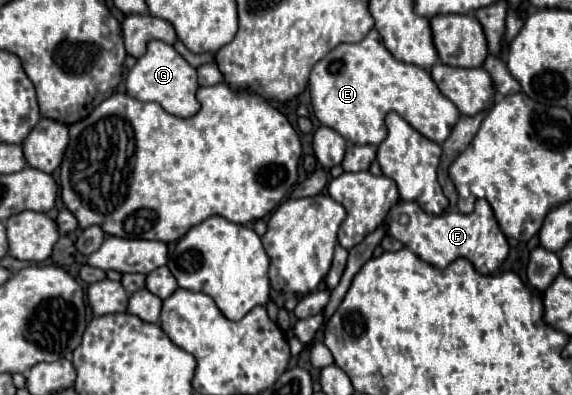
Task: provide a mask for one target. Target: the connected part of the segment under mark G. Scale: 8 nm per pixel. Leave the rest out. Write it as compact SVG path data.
M161 40L149 42L145 56L141 56L137 64L128 71L125 85L129 96L141 102L159 102L173 116L189 118L199 112L199 102L195 98L195 92L199 88L197 70L173 46Z

